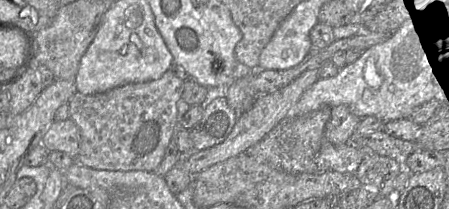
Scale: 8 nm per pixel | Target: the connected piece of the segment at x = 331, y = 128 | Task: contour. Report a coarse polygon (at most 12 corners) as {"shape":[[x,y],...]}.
{"shape":[[345,105],[331,108],[324,143],[352,141],[360,118]]}

